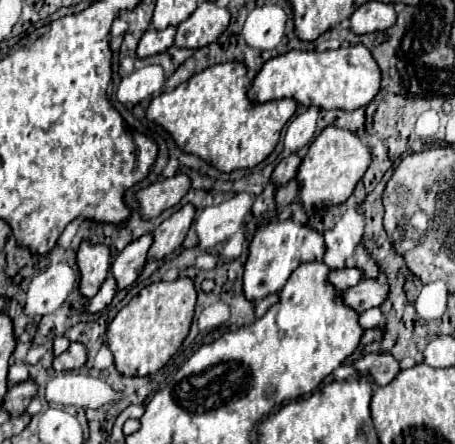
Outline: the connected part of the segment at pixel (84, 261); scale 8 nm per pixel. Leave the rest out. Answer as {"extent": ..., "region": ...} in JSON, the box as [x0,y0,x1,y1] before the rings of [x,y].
{"extent":[76,242,110,298],"region":[[[82,242],[76,252],[76,264],[80,270],[78,290],[82,296],[92,298],[110,272],[110,250],[102,244],[90,246],[88,242]]]}

